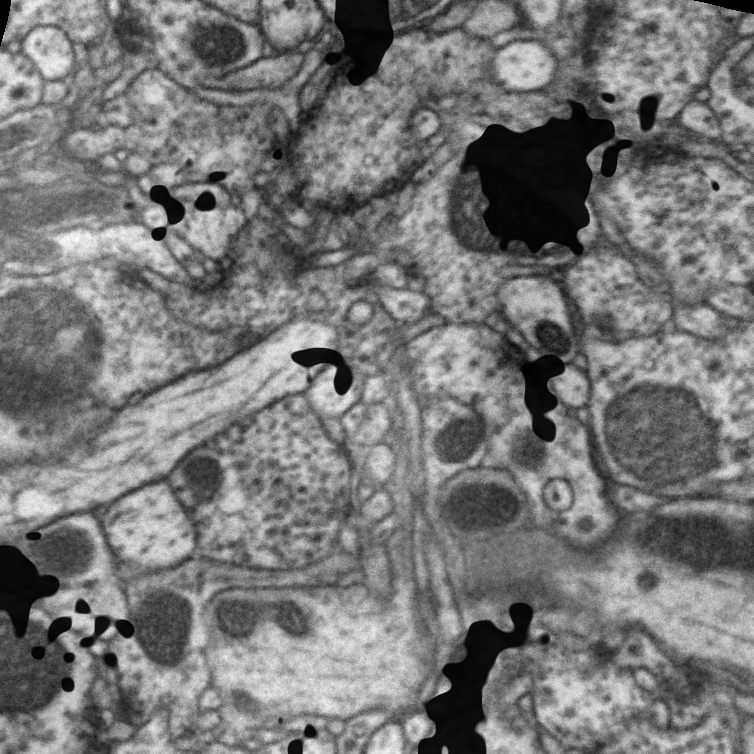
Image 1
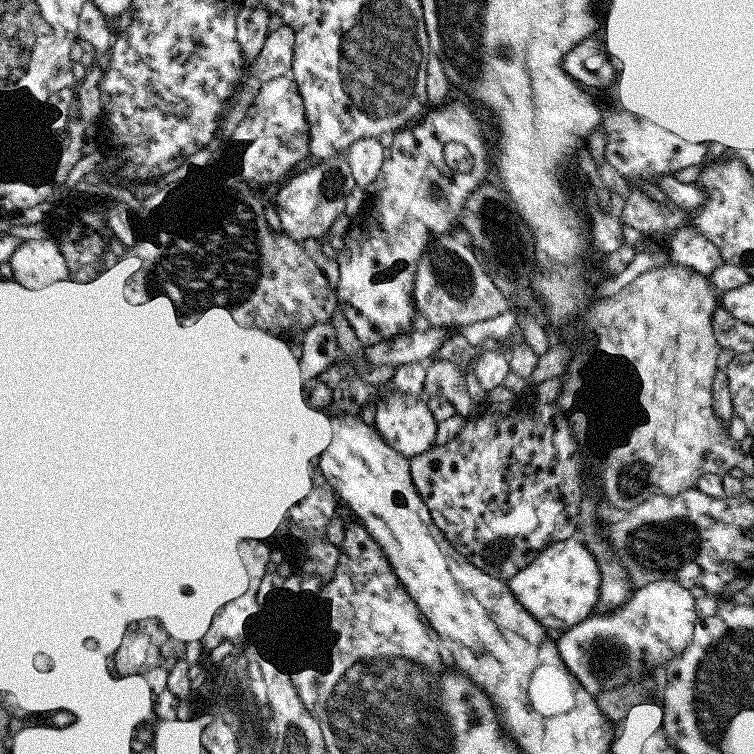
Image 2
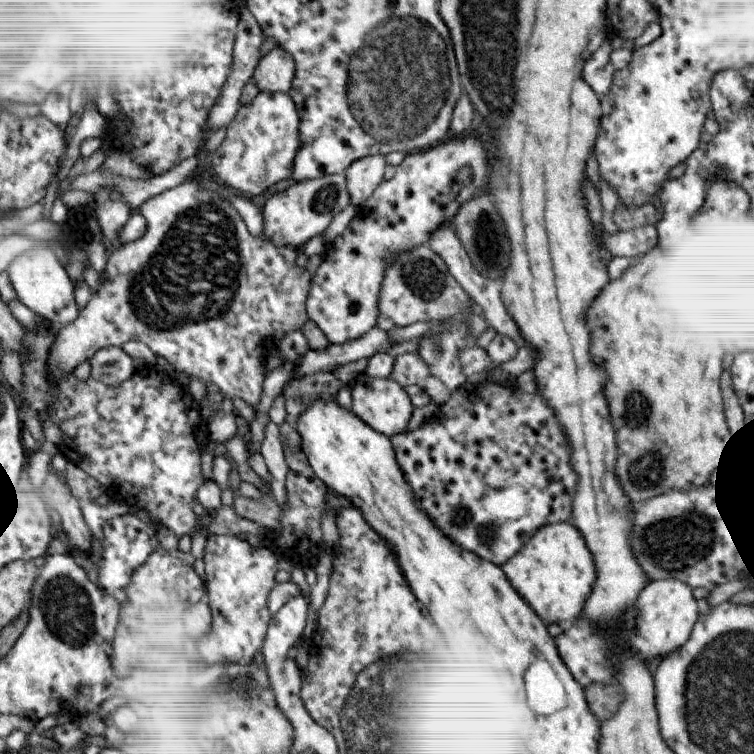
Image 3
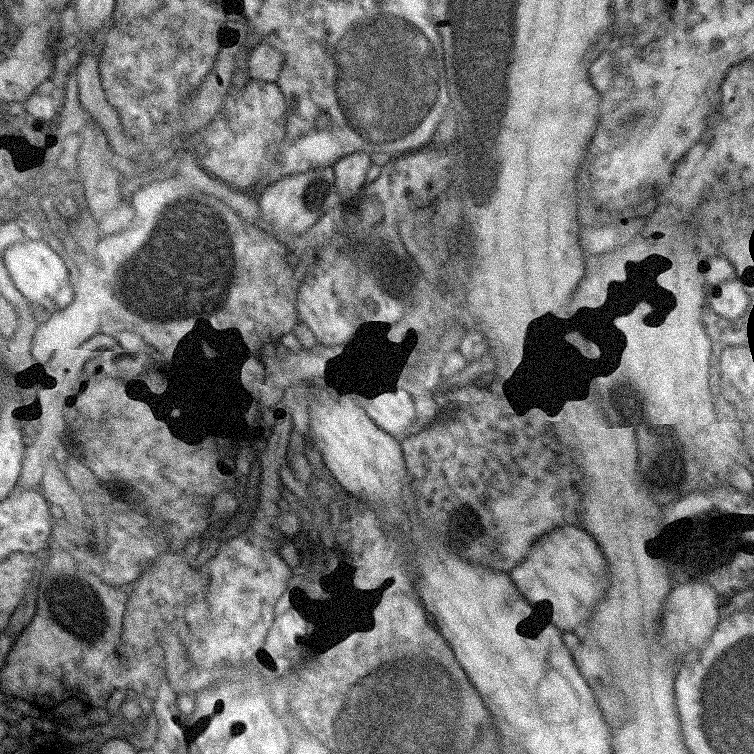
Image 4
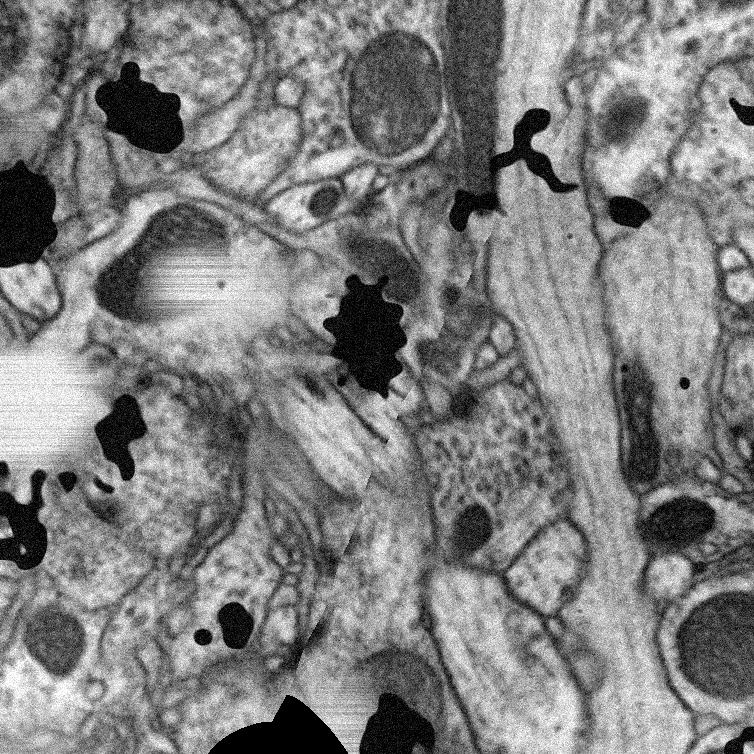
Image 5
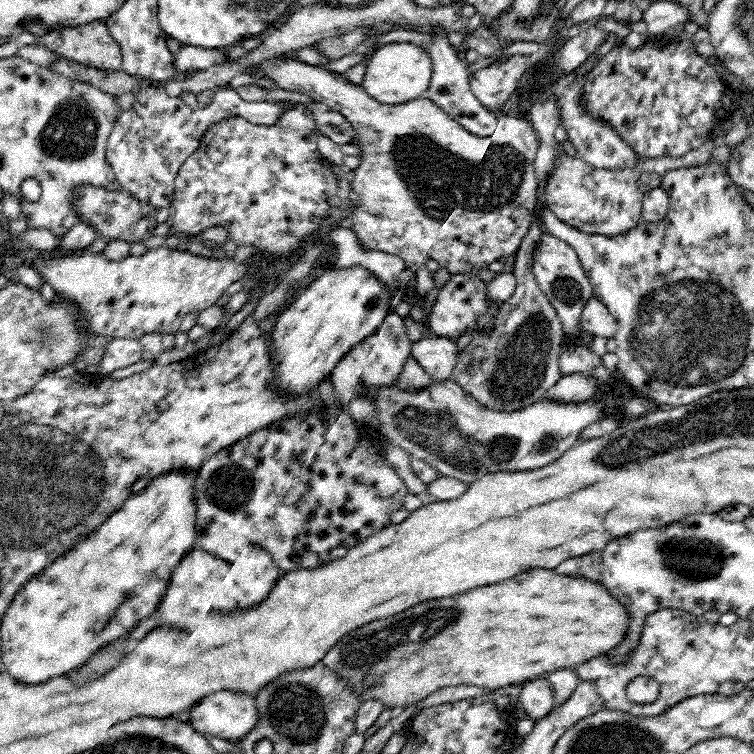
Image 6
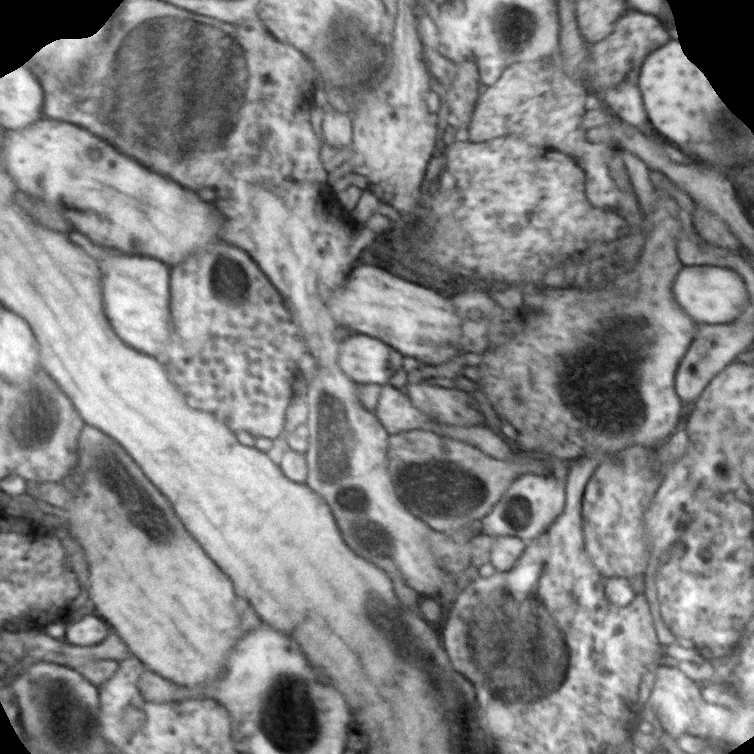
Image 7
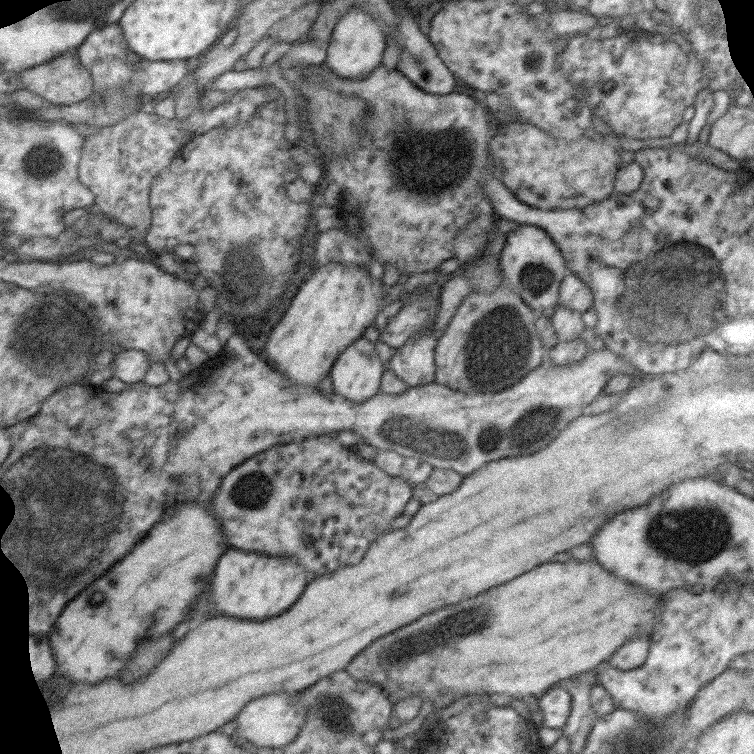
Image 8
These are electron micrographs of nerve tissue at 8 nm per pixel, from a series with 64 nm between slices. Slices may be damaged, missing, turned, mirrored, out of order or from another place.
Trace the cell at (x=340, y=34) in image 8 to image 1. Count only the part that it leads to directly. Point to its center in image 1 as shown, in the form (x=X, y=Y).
(x=524, y=67)

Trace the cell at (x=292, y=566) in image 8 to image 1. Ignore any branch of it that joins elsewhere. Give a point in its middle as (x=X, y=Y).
(x=148, y=533)

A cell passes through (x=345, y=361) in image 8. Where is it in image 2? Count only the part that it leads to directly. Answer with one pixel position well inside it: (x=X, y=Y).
(x=407, y=425)

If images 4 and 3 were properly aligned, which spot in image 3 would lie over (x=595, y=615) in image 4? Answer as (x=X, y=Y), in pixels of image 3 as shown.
(x=579, y=607)

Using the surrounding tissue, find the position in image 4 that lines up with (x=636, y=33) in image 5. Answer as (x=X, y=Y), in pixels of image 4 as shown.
(x=656, y=32)

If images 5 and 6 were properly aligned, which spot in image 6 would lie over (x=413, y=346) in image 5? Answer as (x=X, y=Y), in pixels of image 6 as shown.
(x=448, y=403)

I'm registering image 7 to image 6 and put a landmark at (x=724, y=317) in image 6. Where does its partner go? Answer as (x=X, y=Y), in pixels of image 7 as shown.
(x=541, y=677)

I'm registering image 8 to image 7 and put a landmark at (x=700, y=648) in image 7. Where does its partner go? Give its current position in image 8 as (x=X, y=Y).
(x=696, y=100)

